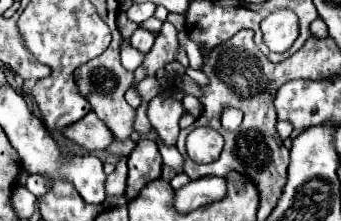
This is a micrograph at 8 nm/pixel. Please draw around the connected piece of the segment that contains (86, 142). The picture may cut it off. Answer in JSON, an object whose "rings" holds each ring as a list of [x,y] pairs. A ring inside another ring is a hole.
{"rings":[[[93,111],[75,125],[69,125],[65,129],[65,137],[89,151],[105,151],[115,141],[113,133],[109,133],[109,127],[101,123]]]}

